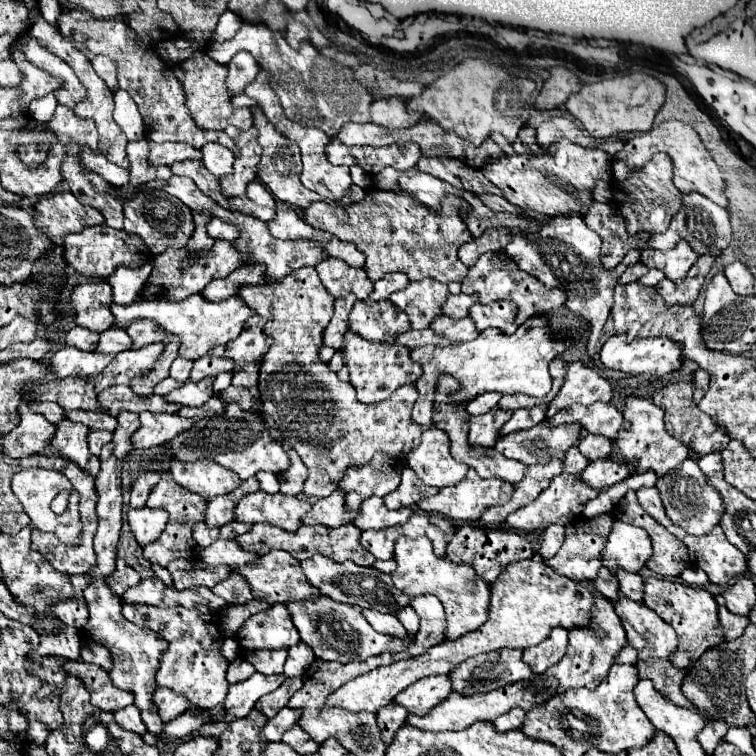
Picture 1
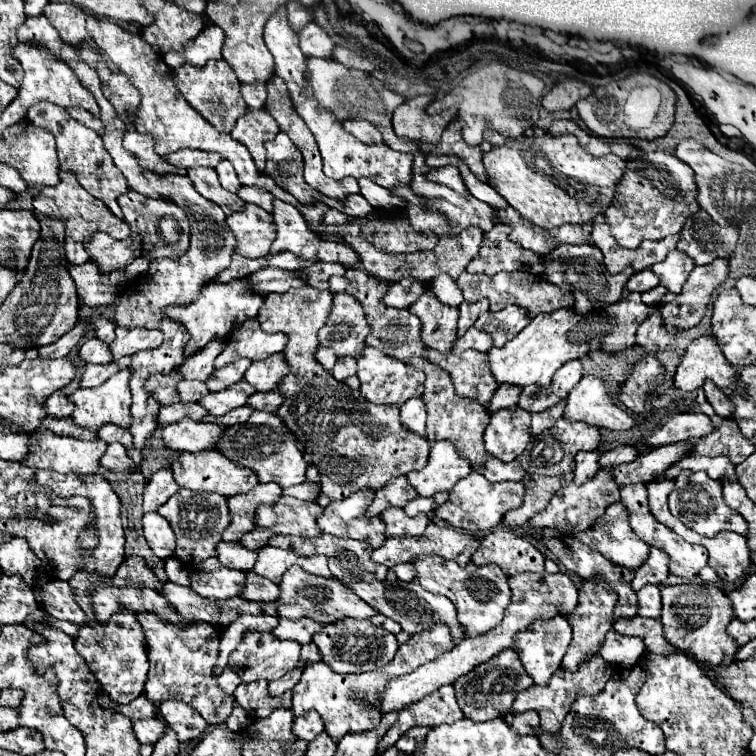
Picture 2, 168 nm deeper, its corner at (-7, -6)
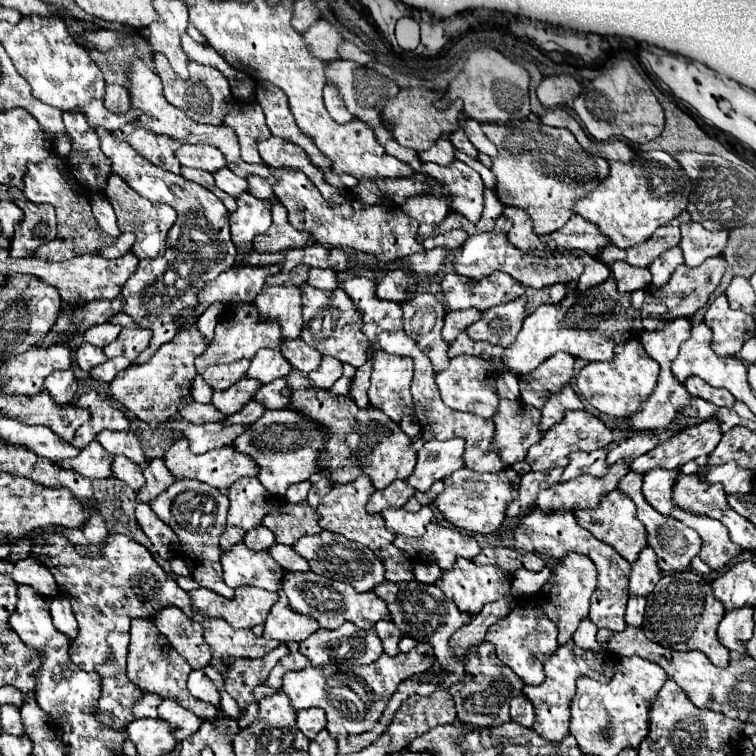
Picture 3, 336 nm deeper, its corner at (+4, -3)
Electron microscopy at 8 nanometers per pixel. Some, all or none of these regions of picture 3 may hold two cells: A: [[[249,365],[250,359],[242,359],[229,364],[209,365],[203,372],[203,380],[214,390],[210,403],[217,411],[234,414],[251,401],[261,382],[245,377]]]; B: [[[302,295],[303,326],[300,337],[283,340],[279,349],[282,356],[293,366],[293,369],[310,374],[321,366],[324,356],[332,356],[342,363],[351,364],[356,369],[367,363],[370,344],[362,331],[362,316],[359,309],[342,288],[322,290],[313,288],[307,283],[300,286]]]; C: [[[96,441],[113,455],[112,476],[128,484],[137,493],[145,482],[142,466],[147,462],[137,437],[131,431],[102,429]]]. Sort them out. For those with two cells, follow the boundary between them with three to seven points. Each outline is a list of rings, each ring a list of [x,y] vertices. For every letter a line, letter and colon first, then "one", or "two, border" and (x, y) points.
A: two, border (244, 377), (225, 389), (214, 391)
B: two, border (300, 336), (310, 347), (314, 347), (322, 355)
C: two, border (113, 455), (124, 455), (141, 467)

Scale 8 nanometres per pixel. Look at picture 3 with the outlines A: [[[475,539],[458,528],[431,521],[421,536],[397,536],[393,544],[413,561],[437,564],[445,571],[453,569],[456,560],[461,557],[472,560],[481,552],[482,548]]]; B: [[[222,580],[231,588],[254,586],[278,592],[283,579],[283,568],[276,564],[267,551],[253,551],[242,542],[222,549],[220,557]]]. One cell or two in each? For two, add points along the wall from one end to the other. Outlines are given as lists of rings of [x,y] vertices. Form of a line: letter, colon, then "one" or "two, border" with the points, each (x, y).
A: one
B: one

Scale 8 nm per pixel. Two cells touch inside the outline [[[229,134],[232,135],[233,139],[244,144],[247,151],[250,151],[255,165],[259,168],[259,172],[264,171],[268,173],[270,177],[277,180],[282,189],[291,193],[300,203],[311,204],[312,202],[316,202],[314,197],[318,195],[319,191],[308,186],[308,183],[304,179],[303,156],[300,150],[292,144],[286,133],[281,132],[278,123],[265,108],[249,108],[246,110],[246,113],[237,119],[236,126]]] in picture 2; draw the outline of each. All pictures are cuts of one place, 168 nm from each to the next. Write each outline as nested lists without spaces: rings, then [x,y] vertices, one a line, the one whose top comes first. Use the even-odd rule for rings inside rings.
[[[249,108],[237,119],[236,126],[229,134],[246,146],[259,172],[263,172],[266,161],[265,142],[275,139],[278,132],[281,132],[280,126],[265,108]]]
[[[284,132],[265,142],[266,161],[264,172],[277,180],[282,189],[291,193],[300,203],[316,202],[319,191],[311,188],[303,176],[303,156]]]

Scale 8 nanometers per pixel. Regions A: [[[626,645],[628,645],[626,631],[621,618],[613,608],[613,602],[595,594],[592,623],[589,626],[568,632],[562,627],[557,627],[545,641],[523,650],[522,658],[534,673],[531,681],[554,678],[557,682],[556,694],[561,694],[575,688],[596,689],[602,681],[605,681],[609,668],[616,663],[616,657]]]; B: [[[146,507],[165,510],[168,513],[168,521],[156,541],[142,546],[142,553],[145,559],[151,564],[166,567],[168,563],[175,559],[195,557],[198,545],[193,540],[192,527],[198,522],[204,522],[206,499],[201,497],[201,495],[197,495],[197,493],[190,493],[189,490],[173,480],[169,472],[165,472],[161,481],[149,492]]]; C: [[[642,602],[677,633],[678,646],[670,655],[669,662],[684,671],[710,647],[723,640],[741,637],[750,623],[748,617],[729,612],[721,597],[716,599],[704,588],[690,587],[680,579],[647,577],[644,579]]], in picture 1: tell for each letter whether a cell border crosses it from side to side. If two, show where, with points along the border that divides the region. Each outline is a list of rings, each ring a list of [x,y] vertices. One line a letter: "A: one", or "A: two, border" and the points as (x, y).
A: two, border (568, 632), (567, 639), (569, 644), (560, 659), (540, 674), (534, 676)
B: one
C: two, border (717, 599), (717, 620), (722, 629), (724, 639)

